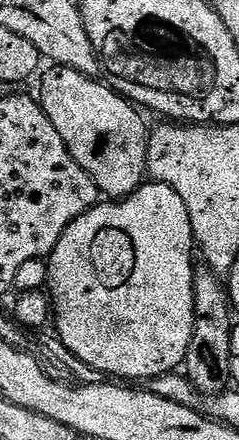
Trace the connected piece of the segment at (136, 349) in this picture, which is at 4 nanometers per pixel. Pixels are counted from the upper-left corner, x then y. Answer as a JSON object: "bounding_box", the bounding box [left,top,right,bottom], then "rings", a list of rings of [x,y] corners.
{"bounding_box":[46,187,197,383],"rings":[[[141,187],[132,194],[125,197],[119,203],[100,203],[95,209],[87,209],[77,221],[71,221],[54,251],[46,258],[48,263],[48,284],[47,292],[50,294],[50,305],[54,310],[54,325],[56,321],[55,336],[60,338],[60,342],[82,363],[90,363],[100,373],[112,379],[124,379],[129,377],[129,382],[136,383],[139,377],[151,379],[160,377],[163,373],[170,373],[179,370],[184,365],[184,357],[190,347],[191,335],[195,329],[195,277],[197,270],[192,267],[192,249],[194,253],[194,240],[191,229],[190,215],[187,213],[186,205],[182,201],[182,196],[178,195],[169,187],[154,187],[148,189]]]}

